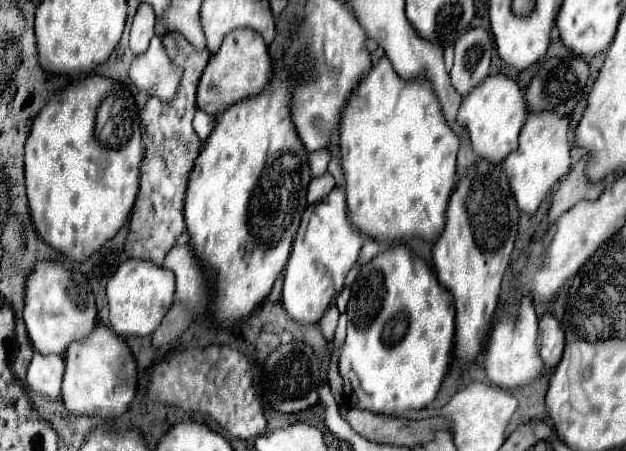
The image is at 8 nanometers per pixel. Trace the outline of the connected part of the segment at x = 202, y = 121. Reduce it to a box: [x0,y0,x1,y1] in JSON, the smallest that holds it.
[194,109,216,143]

